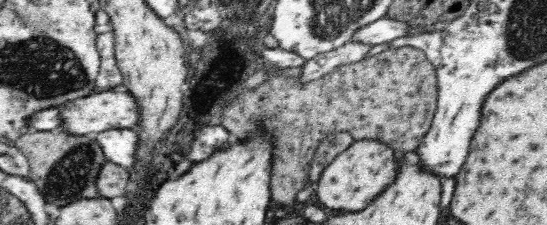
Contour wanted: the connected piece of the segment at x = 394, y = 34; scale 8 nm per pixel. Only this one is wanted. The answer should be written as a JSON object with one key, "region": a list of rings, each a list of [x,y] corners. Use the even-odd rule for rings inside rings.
{"region":[[[385,16],[363,28],[359,28],[357,33],[351,36],[351,40],[371,46],[383,44],[384,42],[391,42],[395,38],[406,37],[409,34],[407,26],[409,23]]]}

